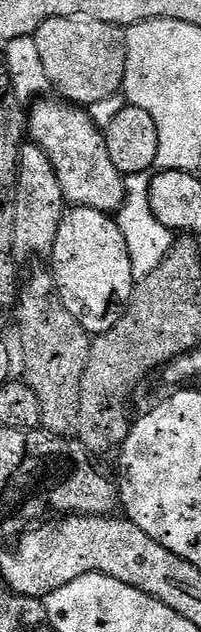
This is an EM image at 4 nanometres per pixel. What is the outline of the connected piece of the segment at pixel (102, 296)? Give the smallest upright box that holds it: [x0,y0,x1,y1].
[51,206,135,336]

